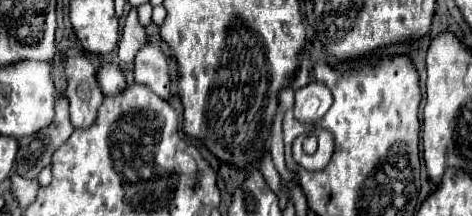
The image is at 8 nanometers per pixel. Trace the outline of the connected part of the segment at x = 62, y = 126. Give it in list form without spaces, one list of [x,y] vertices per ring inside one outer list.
[[[58,98],[56,102],[56,122],[52,122],[48,128],[20,138],[20,150],[16,156],[16,172],[24,178],[36,178],[44,166],[50,164],[50,158],[54,150],[58,150],[74,132],[74,126],[70,124],[70,112],[68,112],[68,100]]]

